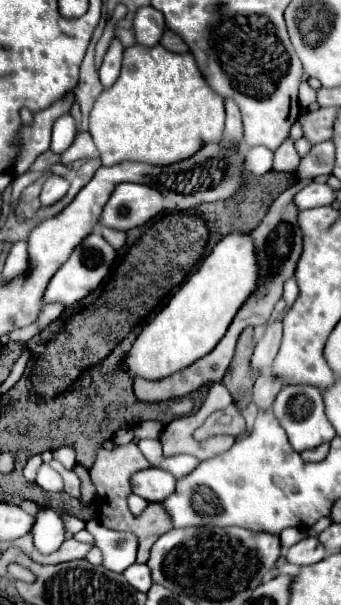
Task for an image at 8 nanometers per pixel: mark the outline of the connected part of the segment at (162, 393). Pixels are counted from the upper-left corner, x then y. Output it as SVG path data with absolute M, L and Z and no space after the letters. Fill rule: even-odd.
M226 336L226 356L216 356L214 350L196 360L196 364L188 366L186 370L180 370L168 378L148 382L148 380L134 380L134 394L142 402L168 402L174 398L182 398L194 390L198 390L204 384L216 384L222 380L224 372L228 370L228 364L234 356L238 336Z

